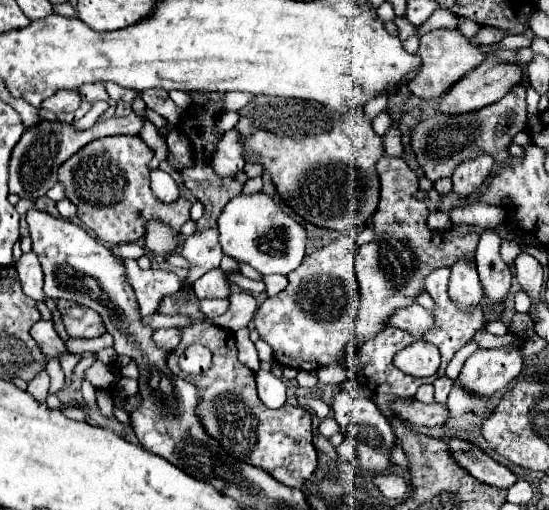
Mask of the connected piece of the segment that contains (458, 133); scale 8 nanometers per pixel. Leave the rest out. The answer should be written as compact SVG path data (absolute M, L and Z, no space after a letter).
M516 84L502 100L482 110L470 114L458 114L458 116L438 114L430 120L420 122L412 132L412 150L424 174L432 182L436 182L438 178L452 176L456 164L474 158L480 152L492 154L494 160L506 160L508 144L512 142L514 134L520 132L524 126L526 126L526 88L522 84Z

